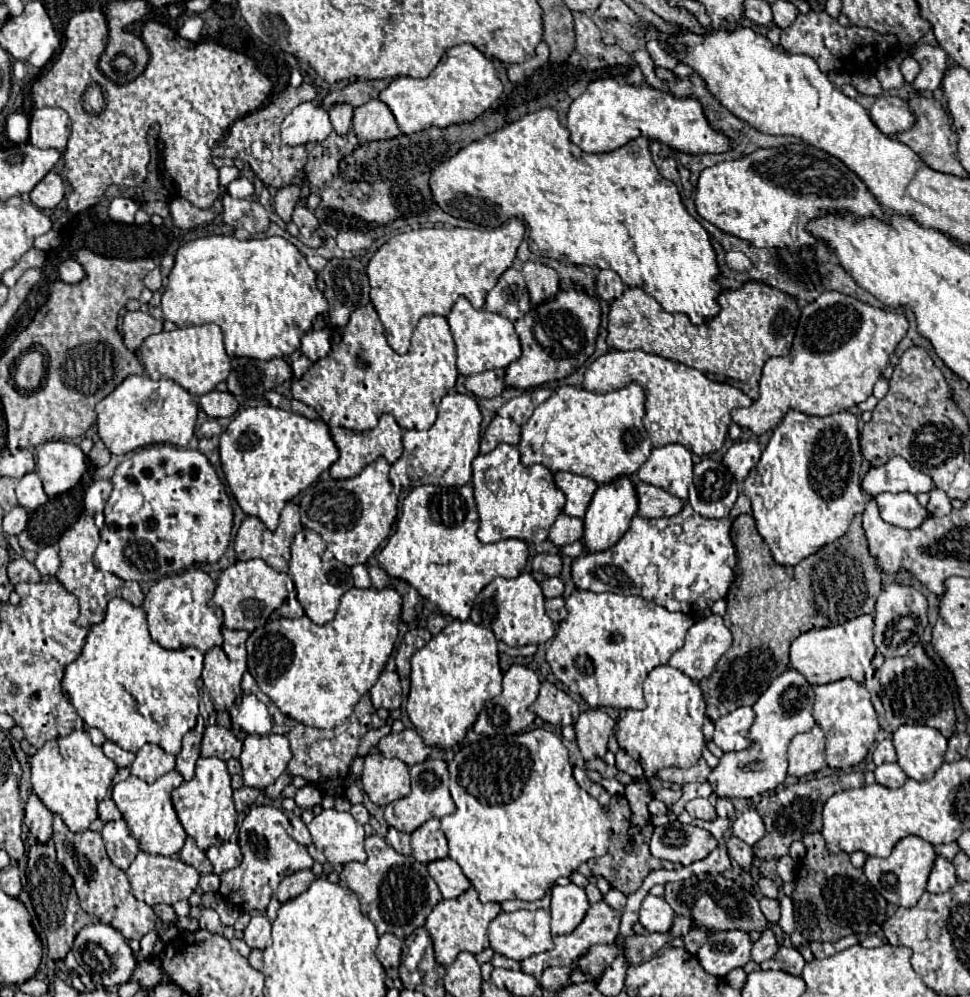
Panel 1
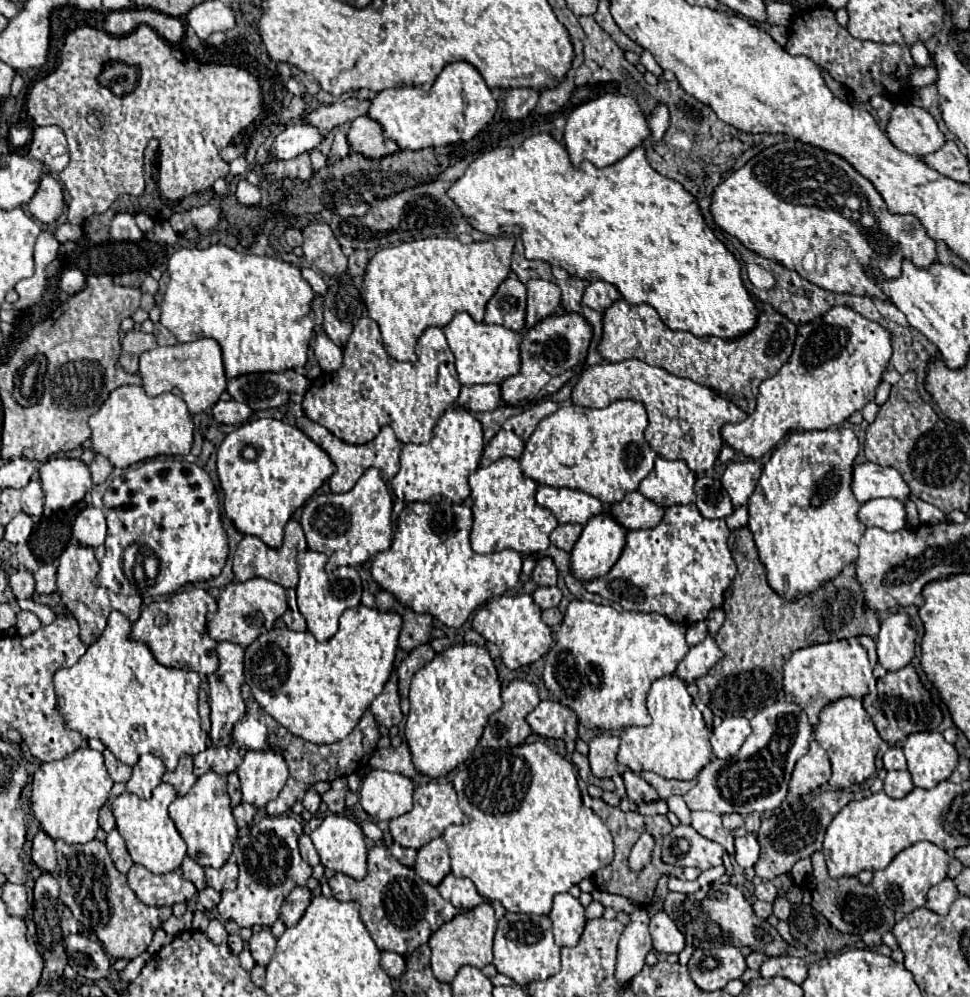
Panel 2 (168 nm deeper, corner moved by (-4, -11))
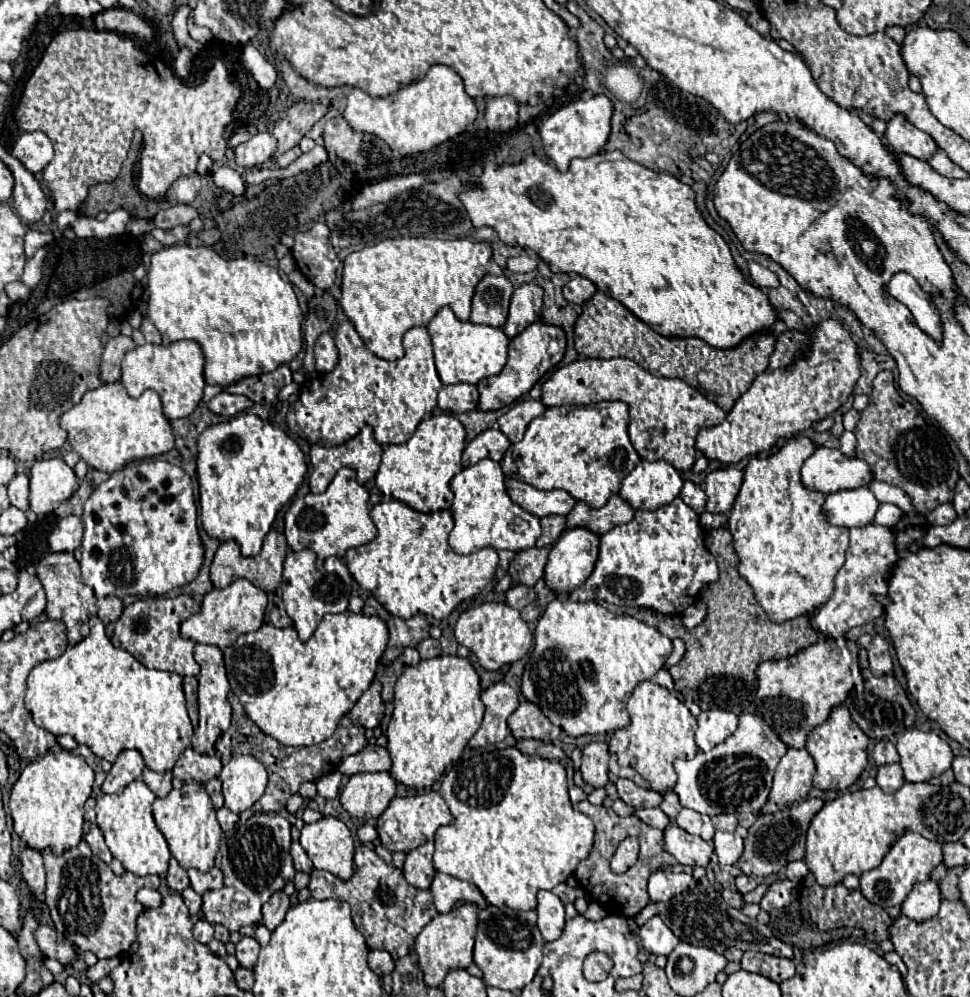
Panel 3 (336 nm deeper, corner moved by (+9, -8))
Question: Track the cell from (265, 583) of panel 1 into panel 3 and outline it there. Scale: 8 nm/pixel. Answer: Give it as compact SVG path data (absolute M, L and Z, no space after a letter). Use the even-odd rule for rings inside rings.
M239 578L227 588L213 588L209 594L205 594L201 612L189 616L181 624L181 636L191 638L193 642L199 642L199 644L213 644L225 650L241 634L253 632L263 624L265 608L267 608L267 594L261 588L253 586L249 580Z

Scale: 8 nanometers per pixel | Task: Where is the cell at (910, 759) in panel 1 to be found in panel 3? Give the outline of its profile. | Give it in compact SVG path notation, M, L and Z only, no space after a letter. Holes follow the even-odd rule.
M909 728L897 738L897 752L907 782L927 782L941 776L953 762L953 752L945 740L935 732L917 728Z

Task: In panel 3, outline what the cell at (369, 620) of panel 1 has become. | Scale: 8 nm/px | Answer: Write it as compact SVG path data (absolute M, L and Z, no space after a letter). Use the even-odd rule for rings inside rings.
M345 610L345 612L341 612L341 614L325 614L323 620L321 620L321 624L317 626L315 634L313 634L307 642L301 642L301 640L299 640L295 628L277 628L277 626L273 626L273 624L263 624L259 630L239 636L235 644L231 644L229 648L225 648L223 656L225 656L225 668L227 668L227 678L229 678L231 690L239 696L239 700L241 700L241 704L243 704L247 716L249 716L265 734L273 736L275 740L279 740L279 742L285 744L285 746L311 746L311 744L319 744L319 742L327 740L327 738L335 732L335 728L339 726L341 718L353 708L353 704L359 700L359 696L369 688L369 684L373 682L375 670L377 670L379 658L381 658L381 654L383 654L385 648L387 648L387 640L389 640L389 630L387 630L385 620L381 620L379 616L353 614L351 610Z

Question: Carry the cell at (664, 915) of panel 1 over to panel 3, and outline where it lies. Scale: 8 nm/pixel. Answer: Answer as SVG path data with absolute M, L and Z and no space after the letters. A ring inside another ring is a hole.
M653 916L649 918L641 930L639 930L639 936L641 936L641 942L643 942L643 948L649 952L649 954L671 954L673 948L679 944L679 938L663 924L661 918Z

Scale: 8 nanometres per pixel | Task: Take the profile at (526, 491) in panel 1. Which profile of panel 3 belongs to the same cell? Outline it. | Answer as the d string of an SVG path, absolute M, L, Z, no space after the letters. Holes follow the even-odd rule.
M485 458L465 470L461 470L451 480L451 490L455 494L453 498L453 518L455 528L449 534L449 546L457 554L471 554L481 548L495 548L495 550L525 550L533 548L539 534L539 518L527 510L523 510L519 504L515 504L507 490L507 478L503 474L503 468L499 462Z

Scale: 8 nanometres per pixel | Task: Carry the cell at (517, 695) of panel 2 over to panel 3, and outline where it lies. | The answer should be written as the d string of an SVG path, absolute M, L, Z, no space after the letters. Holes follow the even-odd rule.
M497 682L487 688L481 700L485 704L485 718L475 736L469 740L471 748L483 748L487 744L497 744L505 740L505 736L511 734L507 718L519 706L519 694L505 682Z

